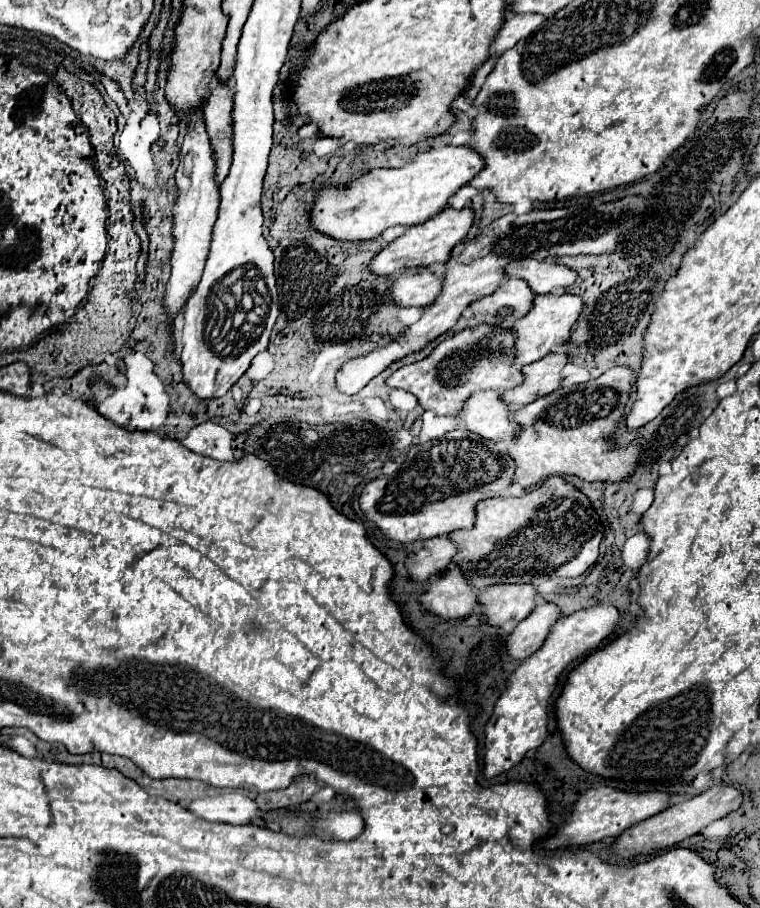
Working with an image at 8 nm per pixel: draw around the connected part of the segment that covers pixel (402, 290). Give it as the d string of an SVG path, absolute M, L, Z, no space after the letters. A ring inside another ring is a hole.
M413 267L395 277L391 287L391 299L401 307L429 305L441 293L441 285L443 275L433 273L427 267Z

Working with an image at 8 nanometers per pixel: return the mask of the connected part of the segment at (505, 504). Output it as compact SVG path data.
M549 477L539 489L523 497L495 497L485 499L477 505L477 523L471 529L461 529L449 535L459 543L461 551L455 555L457 565L477 591L499 583L535 583L553 577L577 577L585 573L599 557L599 547L605 537L605 527L591 503L591 499L581 493L575 485L563 477Z

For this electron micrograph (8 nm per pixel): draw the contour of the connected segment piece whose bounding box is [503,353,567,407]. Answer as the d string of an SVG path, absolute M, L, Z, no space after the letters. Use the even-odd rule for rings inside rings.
M549 353L545 359L525 365L523 367L525 381L519 387L503 393L503 399L513 407L517 405L523 407L537 401L539 397L549 395L551 391L557 391L563 383L561 371L565 365L567 365L565 353Z

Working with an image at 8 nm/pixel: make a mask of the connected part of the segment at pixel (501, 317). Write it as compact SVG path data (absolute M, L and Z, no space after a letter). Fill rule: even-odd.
M509 277L495 293L485 295L471 303L471 315L479 323L513 327L517 319L525 317L533 307L535 293L529 289L525 279Z

